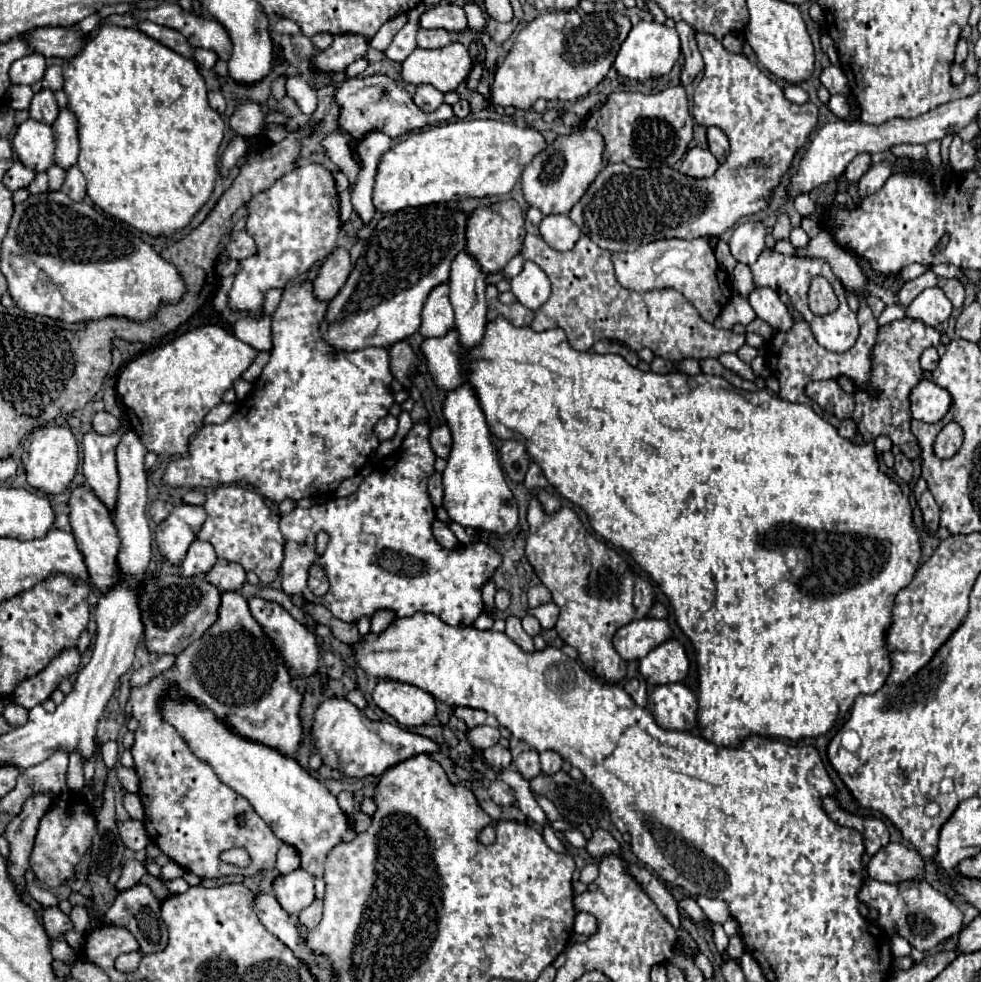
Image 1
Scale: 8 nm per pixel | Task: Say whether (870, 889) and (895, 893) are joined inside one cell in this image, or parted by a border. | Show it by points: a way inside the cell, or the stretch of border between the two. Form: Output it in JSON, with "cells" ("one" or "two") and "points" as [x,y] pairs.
{"cells":"one","points":[[882,889]]}

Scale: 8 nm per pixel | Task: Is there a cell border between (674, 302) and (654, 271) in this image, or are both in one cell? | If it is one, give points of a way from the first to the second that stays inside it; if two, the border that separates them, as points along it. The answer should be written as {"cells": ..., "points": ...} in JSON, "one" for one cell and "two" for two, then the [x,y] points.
{"cells":"two","points":[[611,253],[615,277],[624,288],[641,293],[664,288],[677,290],[698,310],[700,316],[706,322],[713,324]]}

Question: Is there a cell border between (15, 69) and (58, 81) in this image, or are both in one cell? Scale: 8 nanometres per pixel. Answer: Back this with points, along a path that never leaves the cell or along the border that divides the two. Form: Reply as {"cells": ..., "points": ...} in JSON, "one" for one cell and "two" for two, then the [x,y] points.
{"cells":"two","points":[[32,87],[34,84],[36,84],[36,82],[40,82],[40,80],[42,80],[47,65],[49,63]]}

